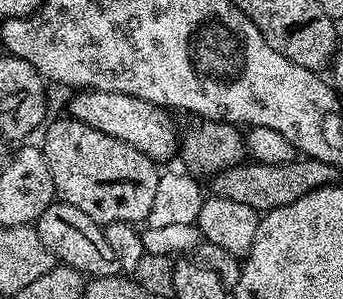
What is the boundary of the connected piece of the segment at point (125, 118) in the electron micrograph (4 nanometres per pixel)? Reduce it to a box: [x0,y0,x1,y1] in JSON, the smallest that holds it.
[66,89,178,163]

